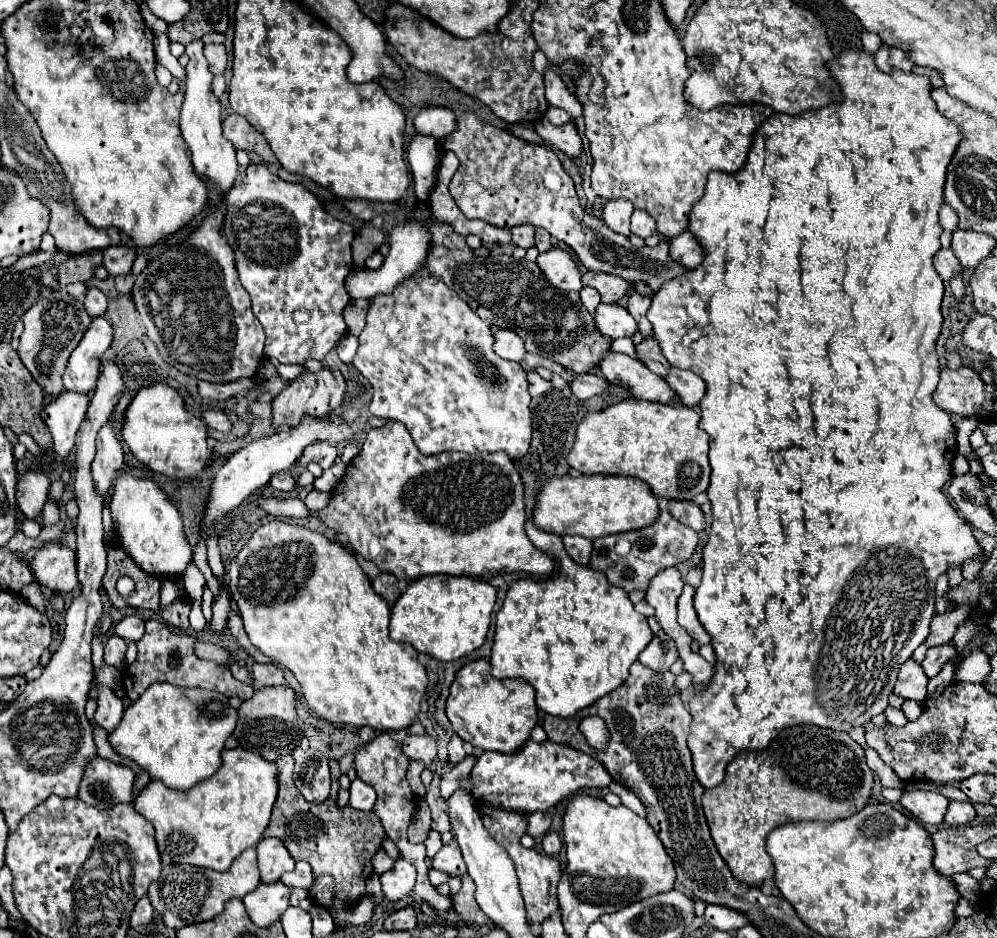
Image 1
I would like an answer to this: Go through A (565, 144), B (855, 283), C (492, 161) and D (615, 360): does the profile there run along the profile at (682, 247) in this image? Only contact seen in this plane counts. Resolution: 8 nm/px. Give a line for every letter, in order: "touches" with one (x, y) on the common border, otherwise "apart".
A: apart
B: touches (700, 250)
C: touches (672, 259)
D: apart

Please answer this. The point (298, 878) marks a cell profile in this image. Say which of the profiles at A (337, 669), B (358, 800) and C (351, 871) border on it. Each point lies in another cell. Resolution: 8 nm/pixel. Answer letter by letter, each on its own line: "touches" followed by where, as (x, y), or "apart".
A: apart
B: apart
C: touches (311, 870)

